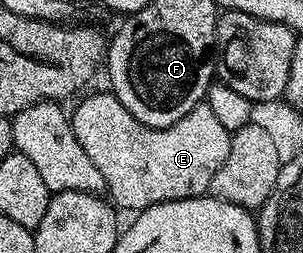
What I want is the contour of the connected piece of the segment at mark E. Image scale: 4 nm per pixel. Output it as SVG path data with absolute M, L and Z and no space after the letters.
M104 92L89 95L75 111L70 111L69 117L73 136L77 136L77 144L85 148L85 156L89 156L97 172L101 172L107 185L106 193L120 211L138 212L153 204L204 197L211 189L213 176L217 176L217 168L221 168L221 164L225 164L225 156L229 156L232 131L220 124L217 115L206 104L197 105L185 112L177 124L153 128L138 122L114 94Z

